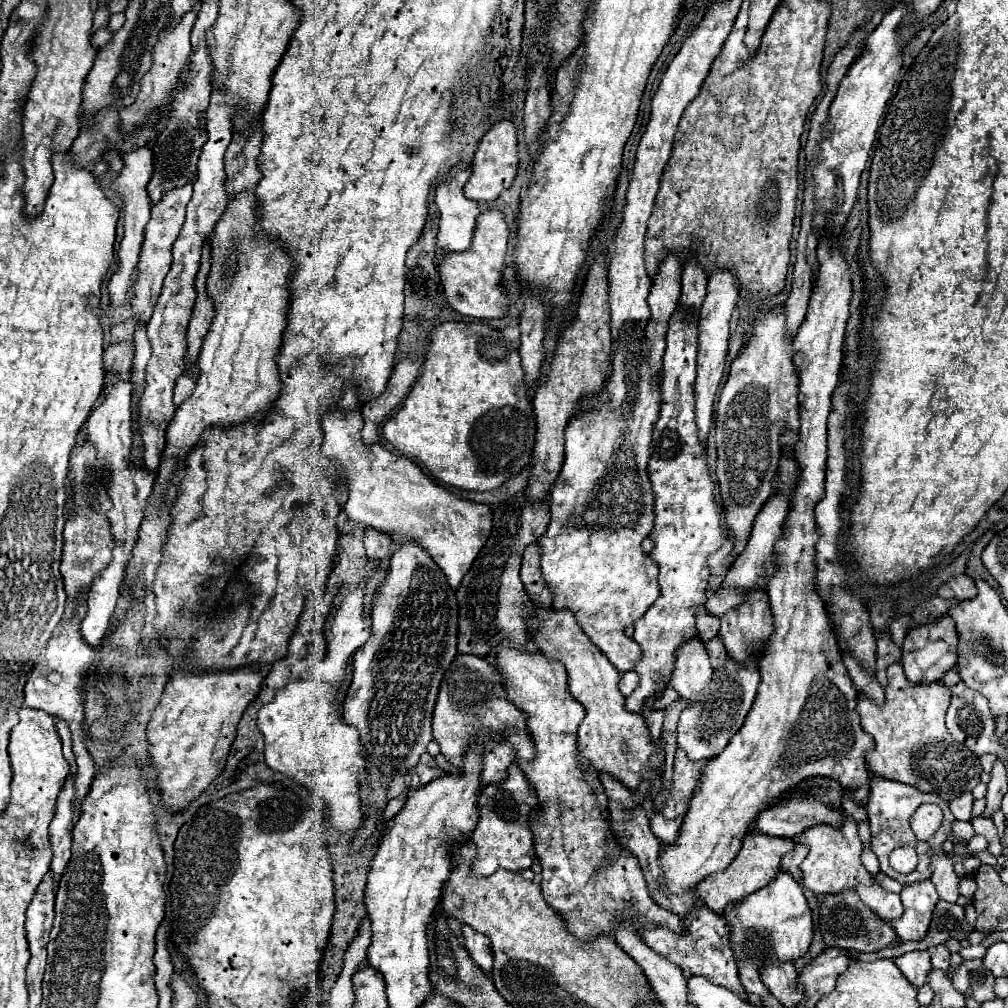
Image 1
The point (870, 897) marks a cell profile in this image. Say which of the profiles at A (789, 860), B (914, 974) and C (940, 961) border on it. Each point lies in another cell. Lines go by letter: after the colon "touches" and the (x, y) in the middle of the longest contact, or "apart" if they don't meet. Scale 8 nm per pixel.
A: apart
B: apart
C: apart

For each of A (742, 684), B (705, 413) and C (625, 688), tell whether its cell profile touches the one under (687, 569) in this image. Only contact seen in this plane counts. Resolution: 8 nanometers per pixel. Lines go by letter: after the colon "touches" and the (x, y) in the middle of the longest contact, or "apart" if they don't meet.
A: apart
B: touches (694, 384)
C: touches (637, 683)

